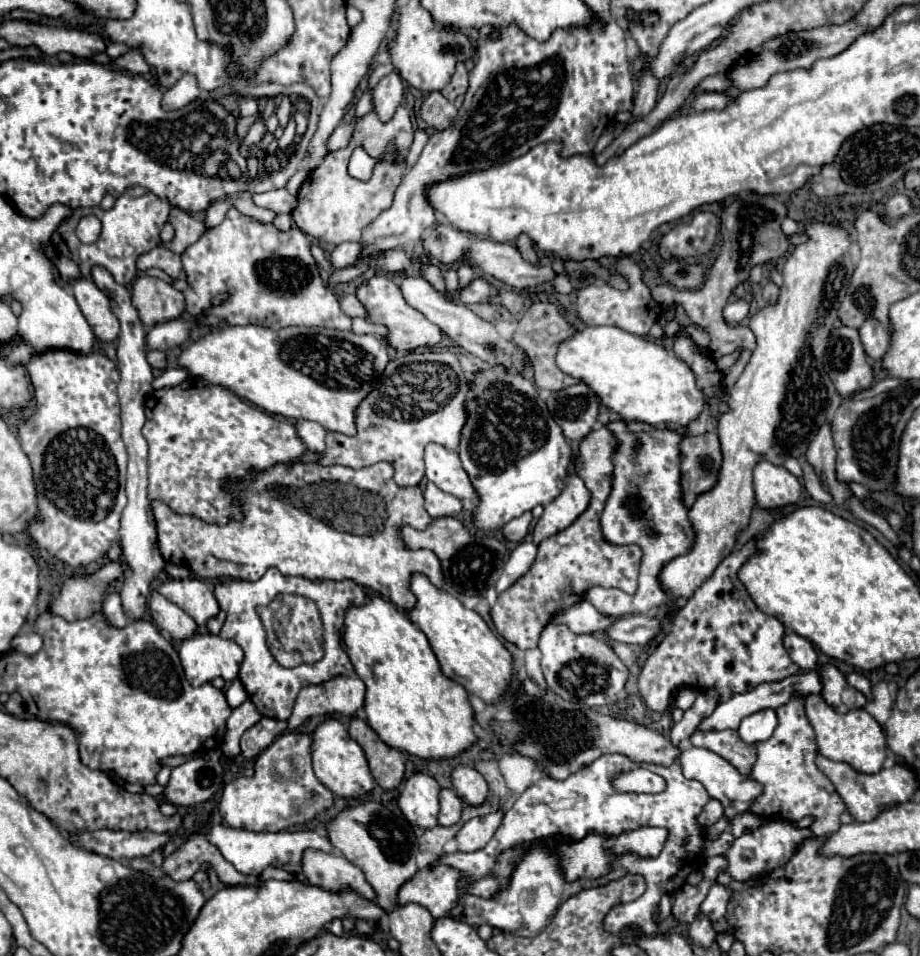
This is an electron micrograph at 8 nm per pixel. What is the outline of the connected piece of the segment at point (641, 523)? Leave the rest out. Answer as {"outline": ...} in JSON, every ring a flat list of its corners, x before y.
{"outline":[[631,421,631,423,607,423,607,427,615,433,619,445,615,449,613,455,613,491,607,499,607,505,603,509,601,515,601,531,603,537,609,543,615,545,629,545,629,543,637,543,643,549,643,561,641,561,641,571,639,571,639,589,635,595,627,595,621,589,605,589,605,587,593,587,585,593,585,599,589,603,593,603,601,613,605,615,615,615,615,617,627,617,627,615,637,615,637,613,647,613,651,609,661,607,663,603,667,603,667,595,663,595,663,587,659,583,659,573,661,569,673,561,679,555,685,555,693,543,695,543,695,531,693,531,693,523,689,521,687,509,681,505,681,483,679,483,679,441,683,439,683,435,665,431,665,429,657,429,653,425,645,425,639,421]]}

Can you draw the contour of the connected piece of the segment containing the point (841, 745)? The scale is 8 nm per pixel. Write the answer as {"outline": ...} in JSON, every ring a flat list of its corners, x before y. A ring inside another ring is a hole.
{"outline":[[809,695,809,699,805,697,805,709,809,711,809,723,815,729,817,747,821,755,833,761,845,761,861,773,881,771,883,761,887,757,887,745,885,731,875,721,875,717,871,717,865,709,853,709,853,713,841,715,833,707,829,707,821,695]]}

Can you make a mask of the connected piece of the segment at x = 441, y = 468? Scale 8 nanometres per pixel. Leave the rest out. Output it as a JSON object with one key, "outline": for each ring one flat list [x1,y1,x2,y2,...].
{"outline":[[441,445,425,447,425,477,433,481,441,491,455,495,459,499,467,499,473,505,479,505,479,495,461,465,459,453,449,451]]}

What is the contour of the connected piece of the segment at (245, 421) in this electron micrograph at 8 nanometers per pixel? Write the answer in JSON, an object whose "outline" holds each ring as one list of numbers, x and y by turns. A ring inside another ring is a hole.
{"outline":[[193,377,181,385,183,387,177,385,153,391,145,401,147,421,143,425,143,435,149,443,149,497,151,501,169,505,169,509,177,515,193,515,205,523,227,525,229,521,241,521,243,509,233,501,231,485,243,479,253,481,257,473,279,463,289,465,299,461,305,455,307,445,299,439,291,421,261,411,221,385]]}

